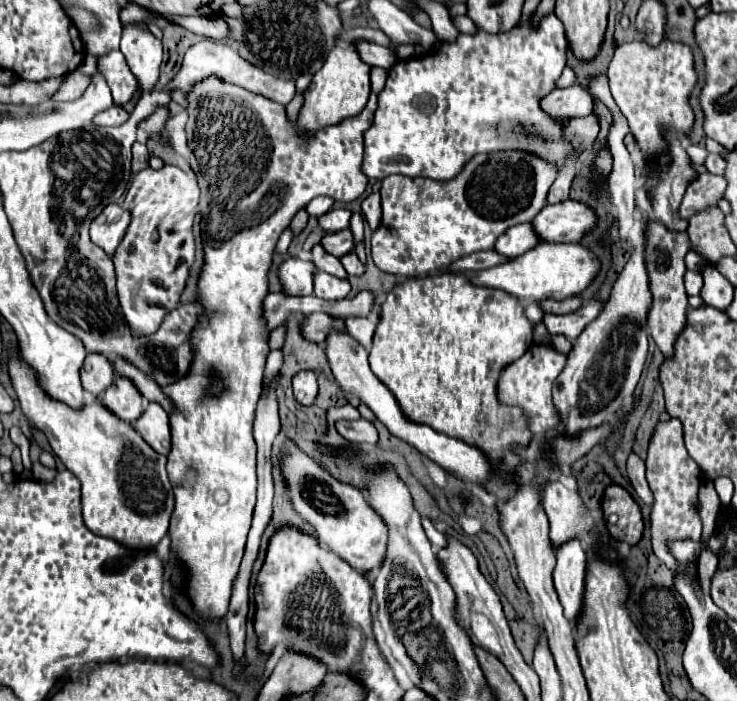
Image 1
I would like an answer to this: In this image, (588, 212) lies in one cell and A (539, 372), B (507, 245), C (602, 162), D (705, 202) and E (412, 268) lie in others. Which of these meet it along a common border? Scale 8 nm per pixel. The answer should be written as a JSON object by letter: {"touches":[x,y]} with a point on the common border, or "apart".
{"A":"apart","B":{"touches":[535,232]},"C":"apart","D":"apart","E":{"touches":[539,212]}}

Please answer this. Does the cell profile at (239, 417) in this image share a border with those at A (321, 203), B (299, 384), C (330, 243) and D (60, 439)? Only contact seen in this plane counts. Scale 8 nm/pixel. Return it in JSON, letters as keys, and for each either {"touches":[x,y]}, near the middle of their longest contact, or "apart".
{"A":{"touches":[319,196]},"B":"apart","C":"apart","D":{"touches":[172,492]}}

